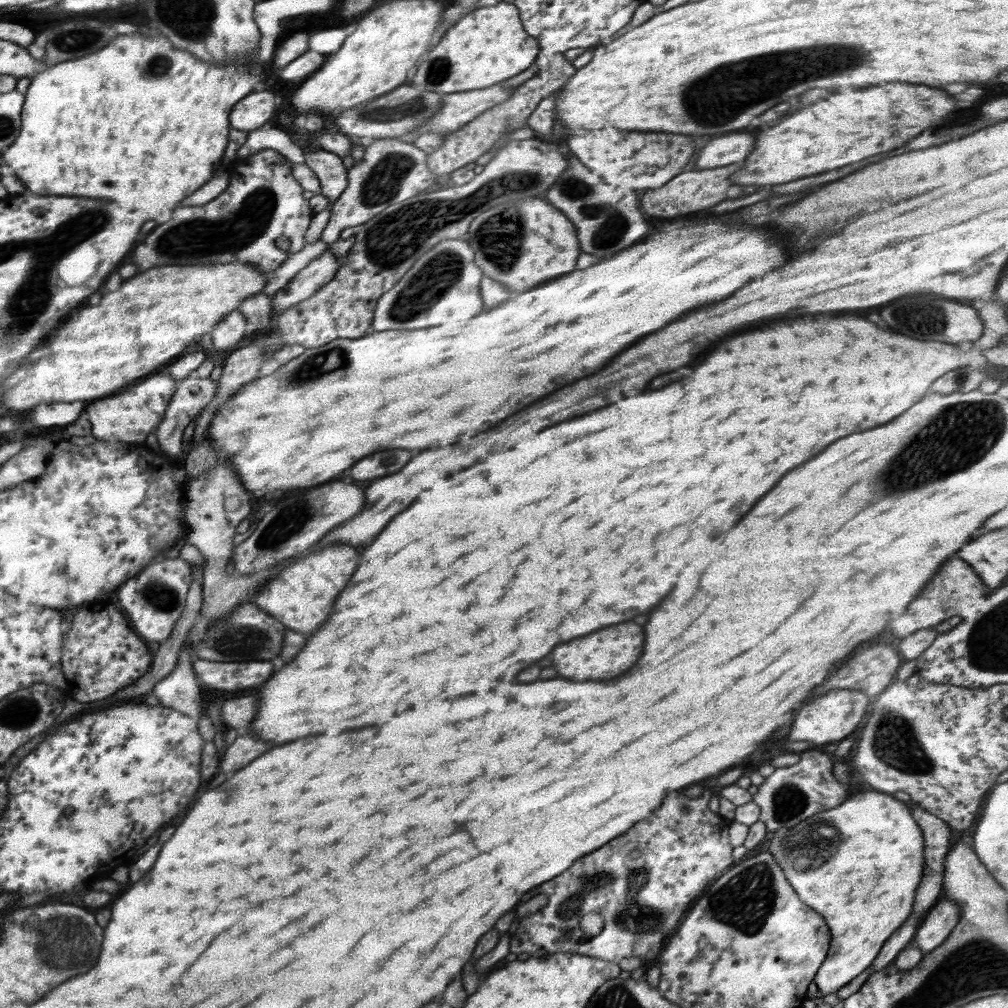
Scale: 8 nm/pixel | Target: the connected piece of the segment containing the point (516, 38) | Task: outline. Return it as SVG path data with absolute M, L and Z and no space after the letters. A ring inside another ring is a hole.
M500 2L496 6L478 8L478 10L470 12L468 16L464 16L456 26L452 26L434 48L423 54L422 61L416 67L416 74L412 82L414 85L423 86L424 89L439 95L486 88L524 72L535 62L538 53L540 53L538 39L530 36L522 28L518 9L506 2Z

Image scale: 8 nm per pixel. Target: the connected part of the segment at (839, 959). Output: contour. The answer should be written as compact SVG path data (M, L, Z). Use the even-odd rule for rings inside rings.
M882 792L856 794L844 804L819 812L792 828L782 827L774 831L769 851L777 865L782 868L782 872L786 874L788 882L802 898L802 902L814 908L818 914L822 914L832 932L830 952L824 964L818 969L814 980L824 996L837 992L871 966L874 958L880 953L880 948L888 940L888 936L906 922L906 918L912 912L916 888L922 880L922 866L924 866L922 850L924 850L922 830L914 822L910 808L904 802ZM820 824L826 824L830 830L844 834L808 834L814 832L816 826Z

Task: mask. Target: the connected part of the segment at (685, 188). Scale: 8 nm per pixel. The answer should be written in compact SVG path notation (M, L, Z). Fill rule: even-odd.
M742 162L732 164L732 166L724 166L724 168L710 168L710 170L694 170L694 172L682 172L680 176L672 178L670 182L666 182L666 186L656 188L656 190L648 190L642 198L642 208L648 216L660 216L660 218L672 218L676 214L690 214L696 210L704 210L710 208L726 198L740 198L740 196L750 196L752 192L756 192L760 186L740 186L740 184L732 184L730 176L736 174L742 168Z

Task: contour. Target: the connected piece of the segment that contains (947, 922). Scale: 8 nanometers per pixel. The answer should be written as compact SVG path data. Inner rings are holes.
M941 897L919 923L915 934L918 949L926 954L940 946L958 924L960 917L959 904Z

